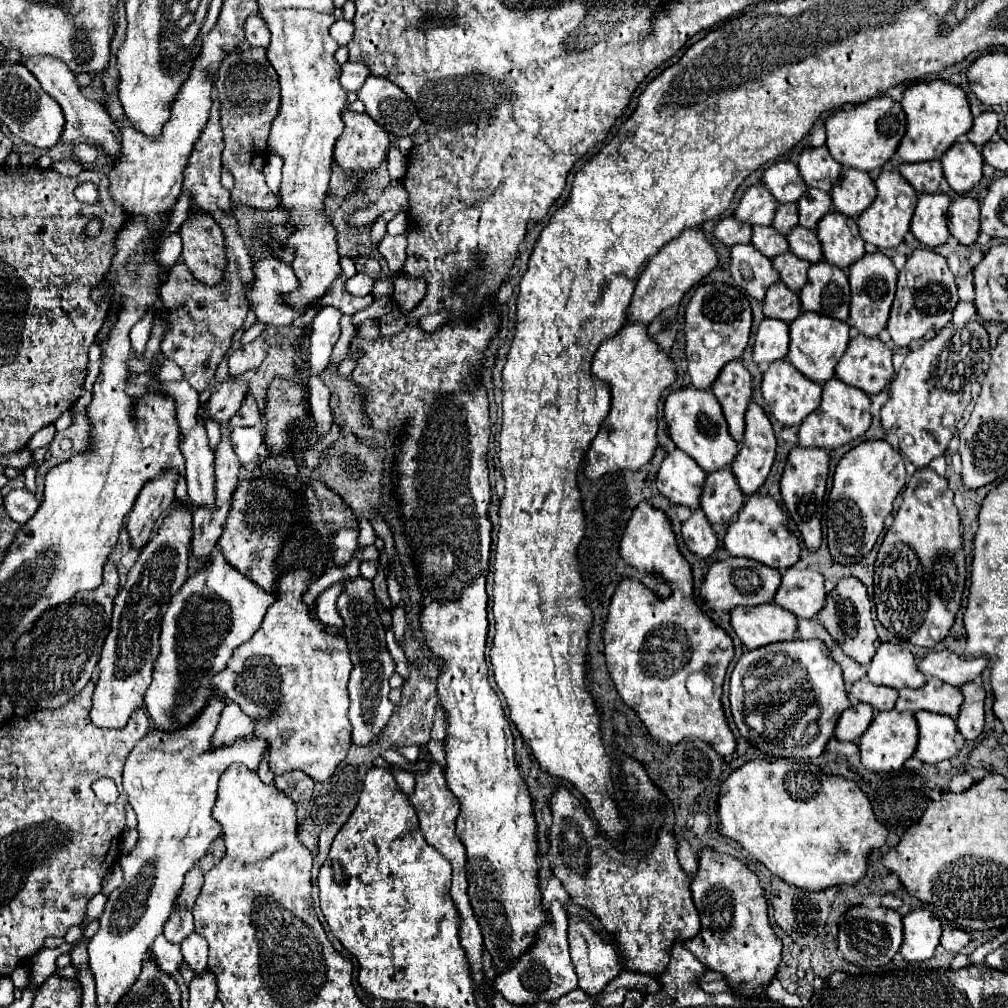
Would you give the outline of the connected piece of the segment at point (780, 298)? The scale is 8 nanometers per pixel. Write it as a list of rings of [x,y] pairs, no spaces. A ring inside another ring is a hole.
[[[774,282],[764,298],[764,316],[780,318],[784,322],[794,322],[802,314],[802,304],[796,292],[792,292],[784,282]]]

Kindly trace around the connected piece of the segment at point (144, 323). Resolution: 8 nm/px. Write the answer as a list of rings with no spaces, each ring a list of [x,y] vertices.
[[[146,312],[144,318],[140,322],[136,322],[130,330],[130,342],[132,342],[132,350],[136,354],[136,358],[144,358],[144,350],[146,350],[146,342],[150,338],[150,332],[152,332],[152,322],[156,318],[158,312]]]

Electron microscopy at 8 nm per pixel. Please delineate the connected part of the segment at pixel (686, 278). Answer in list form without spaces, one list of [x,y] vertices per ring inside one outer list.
[[[686,228],[678,238],[668,242],[660,248],[660,252],[648,262],[646,270],[642,272],[630,312],[628,322],[642,322],[650,324],[664,308],[670,308],[674,304],[680,304],[684,294],[694,288],[710,270],[718,266],[718,256],[714,246],[706,240],[706,234],[702,228]]]

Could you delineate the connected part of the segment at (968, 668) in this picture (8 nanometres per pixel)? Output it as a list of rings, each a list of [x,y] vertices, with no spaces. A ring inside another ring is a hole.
[[[942,650],[942,652],[928,652],[926,658],[922,658],[922,662],[918,664],[918,668],[920,672],[924,672],[924,676],[936,676],[946,684],[962,686],[966,682],[976,680],[984,672],[986,664],[988,664],[986,658],[962,660],[954,652]]]

